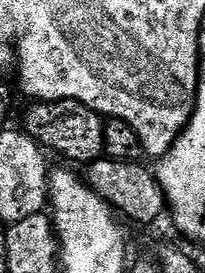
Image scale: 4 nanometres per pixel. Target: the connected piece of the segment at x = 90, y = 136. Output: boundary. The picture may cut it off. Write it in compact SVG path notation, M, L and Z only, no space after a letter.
M56 99L53 101L34 101L31 107L22 115L21 130L31 135L43 148L51 152L59 151L67 155L74 163L89 165L95 163L106 154L104 145L104 129L106 119L88 105L71 99Z

